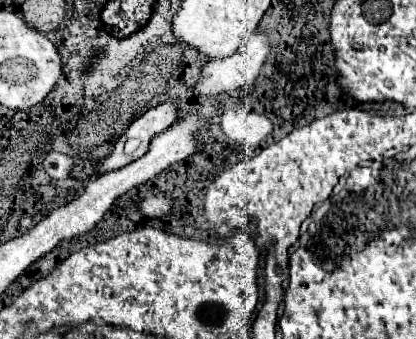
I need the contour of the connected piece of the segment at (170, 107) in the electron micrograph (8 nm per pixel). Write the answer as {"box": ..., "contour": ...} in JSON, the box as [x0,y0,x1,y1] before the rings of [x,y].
{"box":[96,99,178,173],"contour":[[[168,99],[158,107],[148,109],[142,117],[138,117],[128,131],[116,141],[114,151],[96,167],[96,173],[106,173],[120,169],[136,159],[140,159],[148,151],[148,143],[156,133],[162,133],[178,119],[178,101]]]}

